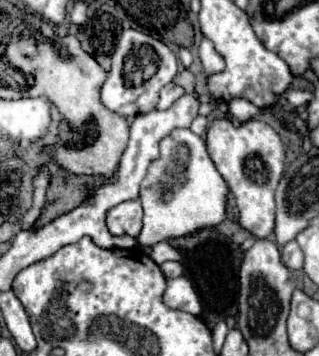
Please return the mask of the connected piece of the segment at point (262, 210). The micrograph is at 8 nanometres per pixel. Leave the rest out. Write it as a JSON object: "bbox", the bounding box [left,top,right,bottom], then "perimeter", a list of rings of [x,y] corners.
{"bbox":[206,120,286,238],"perimeter":[[[214,120],[208,128],[206,146],[212,162],[236,198],[242,228],[252,232],[256,238],[266,238],[274,230],[274,190],[284,174],[286,160],[286,150],[280,136],[260,120],[244,122],[238,128],[228,120]]]}

